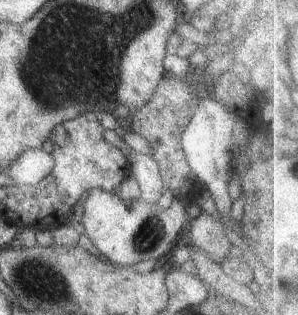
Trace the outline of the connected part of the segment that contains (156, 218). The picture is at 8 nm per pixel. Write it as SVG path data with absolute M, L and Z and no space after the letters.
M100 188L90 189L86 202L84 202L84 212L80 221L90 242L100 250L101 258L120 266L133 268L134 264L144 260L165 259L169 250L178 240L180 231L186 228L186 222L190 220L184 206L185 203L176 198L172 205L165 209L158 204L150 204L140 199L123 201L117 193L106 192Z

